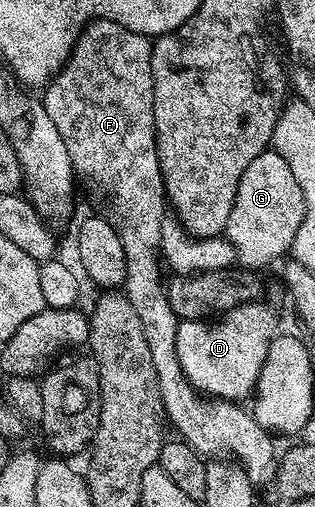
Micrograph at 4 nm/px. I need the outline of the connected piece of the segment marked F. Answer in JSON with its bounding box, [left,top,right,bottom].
[41,20,279,486]

